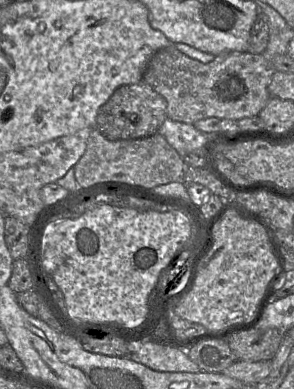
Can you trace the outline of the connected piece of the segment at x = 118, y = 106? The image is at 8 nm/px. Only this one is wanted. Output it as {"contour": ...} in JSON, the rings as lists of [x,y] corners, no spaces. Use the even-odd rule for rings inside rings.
{"contour":[[[144,81],[118,87],[97,113],[96,129],[108,140],[131,140],[149,137],[159,132],[167,118],[167,102]]]}

